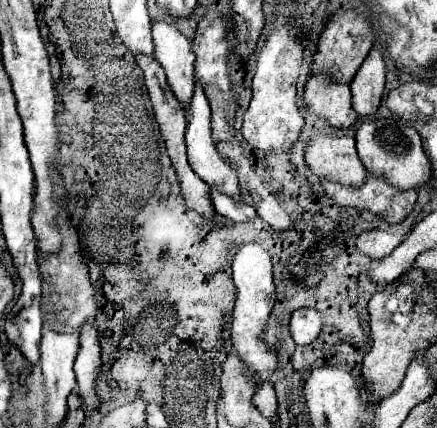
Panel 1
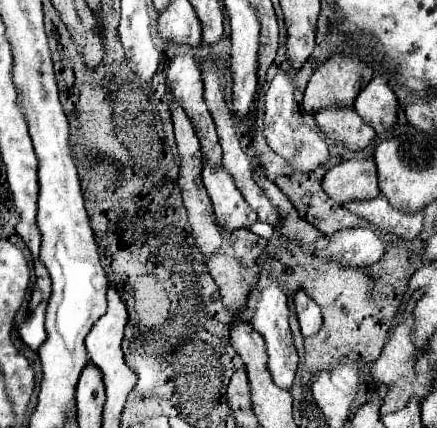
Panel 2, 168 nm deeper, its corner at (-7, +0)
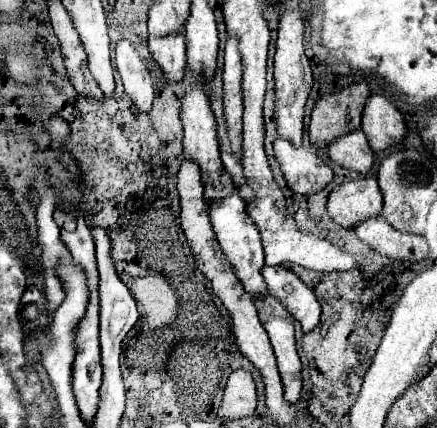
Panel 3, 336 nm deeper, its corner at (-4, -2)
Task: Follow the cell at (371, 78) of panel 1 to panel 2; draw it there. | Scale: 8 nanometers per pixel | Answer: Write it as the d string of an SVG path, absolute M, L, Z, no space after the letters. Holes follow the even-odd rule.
M375 76L355 100L355 112L359 112L359 116L367 120L377 134L383 134L395 126L397 108L397 96L381 76Z

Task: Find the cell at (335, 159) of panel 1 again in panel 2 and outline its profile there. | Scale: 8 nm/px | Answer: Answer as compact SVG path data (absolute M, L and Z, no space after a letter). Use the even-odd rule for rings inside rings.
M343 160L335 168L327 170L323 178L323 190L337 204L351 200L367 200L381 194L377 186L377 168L369 160Z

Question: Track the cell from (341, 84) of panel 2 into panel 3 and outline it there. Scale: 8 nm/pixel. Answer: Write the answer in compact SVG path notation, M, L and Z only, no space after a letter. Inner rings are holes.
M366 82L350 84L336 92L320 94L310 116L310 140L324 148L330 140L360 128L362 106L370 96Z

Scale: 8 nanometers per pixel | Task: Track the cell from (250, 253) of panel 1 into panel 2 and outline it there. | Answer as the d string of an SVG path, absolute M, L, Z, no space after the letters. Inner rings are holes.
M271 282L271 286L267 286L267 290L261 292L255 316L251 318L251 324L255 330L259 330L259 334L263 334L265 344L267 344L267 354L269 354L269 372L273 376L273 382L279 388L289 390L295 378L295 370L297 370L297 350L293 346L293 336L289 330L289 306L287 306L287 296L283 294L281 286L277 282Z

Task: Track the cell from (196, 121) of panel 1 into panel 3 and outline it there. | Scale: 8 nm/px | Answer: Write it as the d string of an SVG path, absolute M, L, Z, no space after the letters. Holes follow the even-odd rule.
M232 190L232 194L226 198L210 202L210 220L212 220L212 228L216 232L216 238L218 238L220 246L224 248L224 252L228 252L228 258L232 260L236 274L238 274L242 286L246 288L246 292L252 296L264 296L266 294L266 282L260 274L260 270L264 266L260 232L258 232L256 224L252 222L252 218L248 216L246 204L240 200L236 190Z

